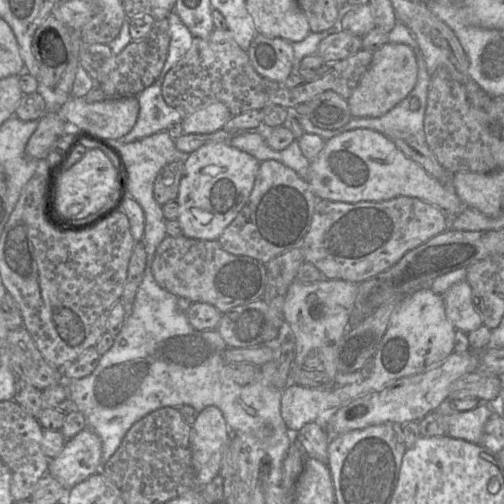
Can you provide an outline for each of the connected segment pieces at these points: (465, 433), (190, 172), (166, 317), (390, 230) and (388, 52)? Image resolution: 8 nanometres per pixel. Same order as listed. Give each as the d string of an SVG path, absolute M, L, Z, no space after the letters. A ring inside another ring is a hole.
M480 403L472 410L460 412L453 408L446 408L445 405L435 411L443 412L446 415L447 436L481 444L484 426L496 411L496 405Z
M212 142L189 154L184 161L184 175L181 179L176 201L179 204L177 221L183 236L200 240L217 240L225 228L236 218L246 204L260 167L261 161L241 151L228 142Z
M146 264L144 270L143 278L141 284L138 287L138 290L135 295L134 302L132 304L132 311L130 315L127 315L120 332L115 336L114 343L112 347L100 357L100 361L96 369L88 376L76 379L76 380L67 380L68 386L71 392L72 400L74 401L77 411L80 411L87 422L87 427L93 430L102 441L102 462L103 464L107 462L111 456L116 452L120 446L124 436L128 430L139 420L147 416L148 414L164 407L179 407L181 405L188 405L193 407L197 412L204 410L206 407L215 406L222 412L229 429L233 433L254 433L261 428L270 428L273 430L273 434L288 434L288 428L284 420L282 419L280 413L281 407L281 398L283 389L279 389L273 385L273 375L276 374L278 369L278 359L275 358L270 362L267 362L259 367L259 375L255 382L241 386L229 379L226 376L226 366L229 365L224 358L224 351L227 348L227 345L220 333L217 330L204 330L199 331L191 326L188 322L186 311L180 311L177 307L178 298L176 295L170 293L169 291L160 287L155 281L151 264Z
M414 197L358 203L319 200L303 240L303 255L305 262L316 266L326 279L359 284L389 269L406 253L446 231L449 221L444 211Z
M386 43L373 53L372 61L352 95L347 99L352 118L378 118L385 115L413 90L418 65L413 49L400 43Z

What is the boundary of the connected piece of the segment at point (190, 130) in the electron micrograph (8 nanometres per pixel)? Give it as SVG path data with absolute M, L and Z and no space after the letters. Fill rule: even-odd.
M220 101L201 107L182 120L183 134L209 134L221 130L231 119L229 108Z

